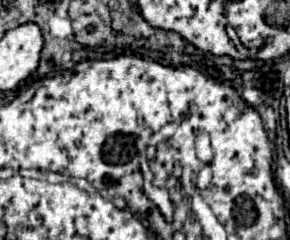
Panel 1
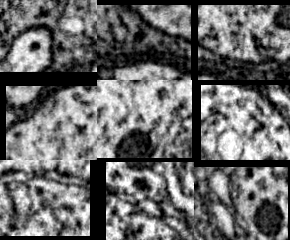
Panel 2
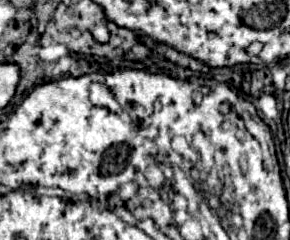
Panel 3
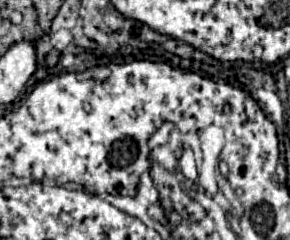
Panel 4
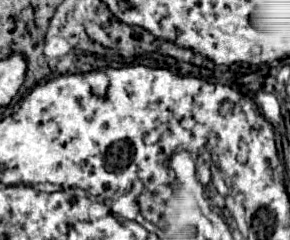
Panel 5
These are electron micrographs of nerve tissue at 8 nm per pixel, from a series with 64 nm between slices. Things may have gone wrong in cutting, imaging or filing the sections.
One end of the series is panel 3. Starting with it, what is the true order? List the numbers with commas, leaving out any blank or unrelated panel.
3, 5, 4, 2, 1

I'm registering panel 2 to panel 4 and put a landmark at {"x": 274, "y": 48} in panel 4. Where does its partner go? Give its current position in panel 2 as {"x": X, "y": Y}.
{"x": 285, "y": 51}

